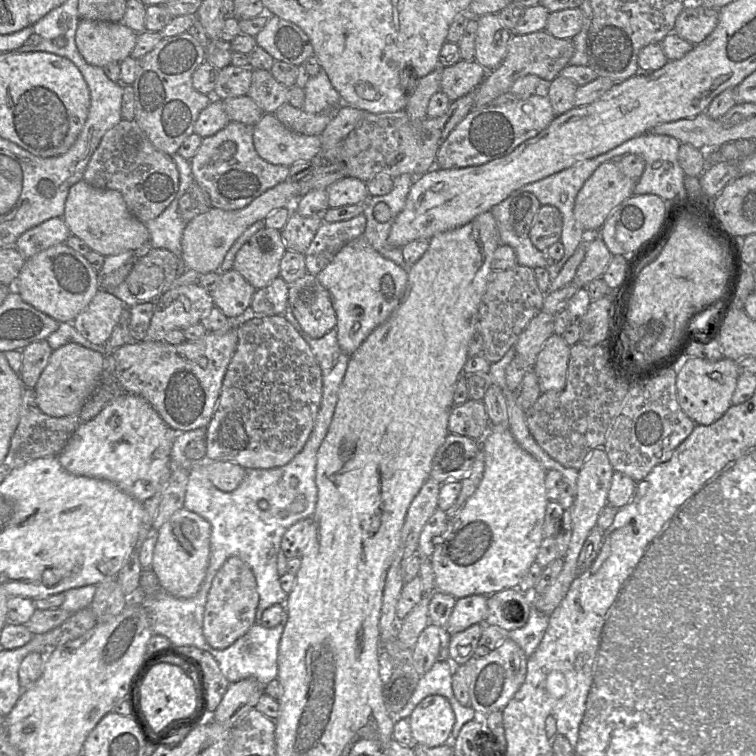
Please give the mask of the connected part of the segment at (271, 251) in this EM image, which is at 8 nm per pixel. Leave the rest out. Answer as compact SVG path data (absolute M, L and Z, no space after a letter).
M264 227L239 249L233 270L241 274L256 290L264 288L280 276L280 262L286 250L281 231Z

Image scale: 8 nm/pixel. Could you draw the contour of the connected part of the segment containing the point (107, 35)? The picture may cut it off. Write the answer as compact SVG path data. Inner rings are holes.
M81 19L76 30L76 46L84 60L93 66L118 62L130 56L137 33L122 22Z

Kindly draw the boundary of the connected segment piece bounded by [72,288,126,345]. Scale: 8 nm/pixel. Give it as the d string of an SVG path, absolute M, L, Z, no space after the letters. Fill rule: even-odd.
M100 288L72 324L91 343L105 345L125 307L122 300Z

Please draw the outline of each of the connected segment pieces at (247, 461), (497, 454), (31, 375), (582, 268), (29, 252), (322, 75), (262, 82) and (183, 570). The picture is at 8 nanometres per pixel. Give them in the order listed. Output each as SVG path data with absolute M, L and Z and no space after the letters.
M248 313L237 322L238 342L236 350L225 372L219 399L213 416L206 427L206 460L229 461L247 469L271 469L290 462L307 442L320 408L322 399L322 371L317 363L310 346L284 318L284 315L254 315Z
M491 426L480 441L485 467L476 491L461 510L448 518L447 529L431 555L435 574L434 592L450 594L456 599L470 595L490 596L517 588L536 557L543 537L543 523L549 503L545 487L546 469L531 454L522 449L508 426Z
M46 339L32 342L22 350L20 376L25 387L35 388L41 373L48 365L52 352Z
M596 238L590 243L572 283L585 287L592 280L602 277L611 259L612 254L603 240Z
M55 217L24 232L15 247L27 259L51 246L65 243L70 235L63 217Z
M323 69L316 76L309 78L303 90L305 100L302 110L307 113L320 113L346 105Z
M253 69L249 96L264 113L273 114L288 103L289 88L278 82L270 71Z
M177 510L156 532L151 569L155 572L161 590L176 598L191 598L200 589L210 557L210 523L198 514Z

